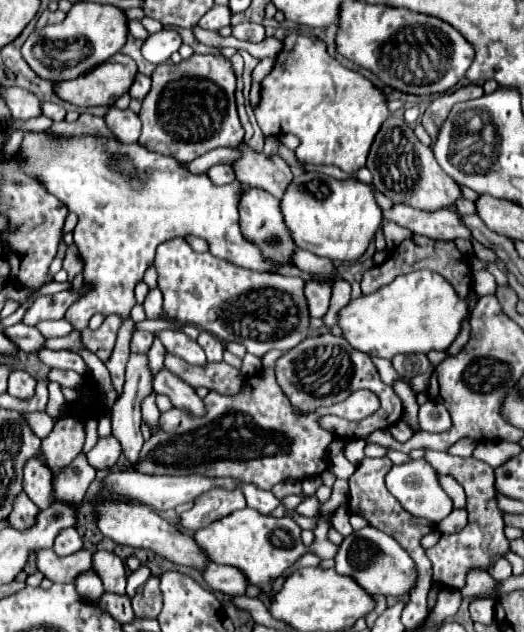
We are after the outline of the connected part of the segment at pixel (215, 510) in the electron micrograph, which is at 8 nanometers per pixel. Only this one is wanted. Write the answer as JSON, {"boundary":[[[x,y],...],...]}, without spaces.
{"boundary":[[[213,488],[213,492],[201,494],[189,512],[181,514],[181,526],[195,532],[213,520],[241,508],[245,508],[245,498],[241,492],[225,492],[225,488]]]}

